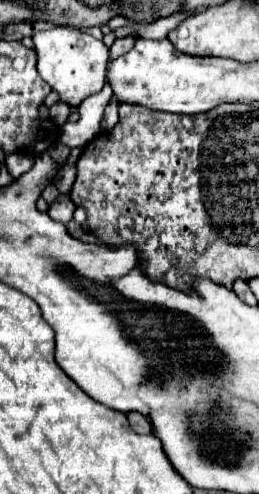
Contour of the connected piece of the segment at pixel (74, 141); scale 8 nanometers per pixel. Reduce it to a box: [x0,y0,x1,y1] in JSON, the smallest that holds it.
[61,84,113,148]

